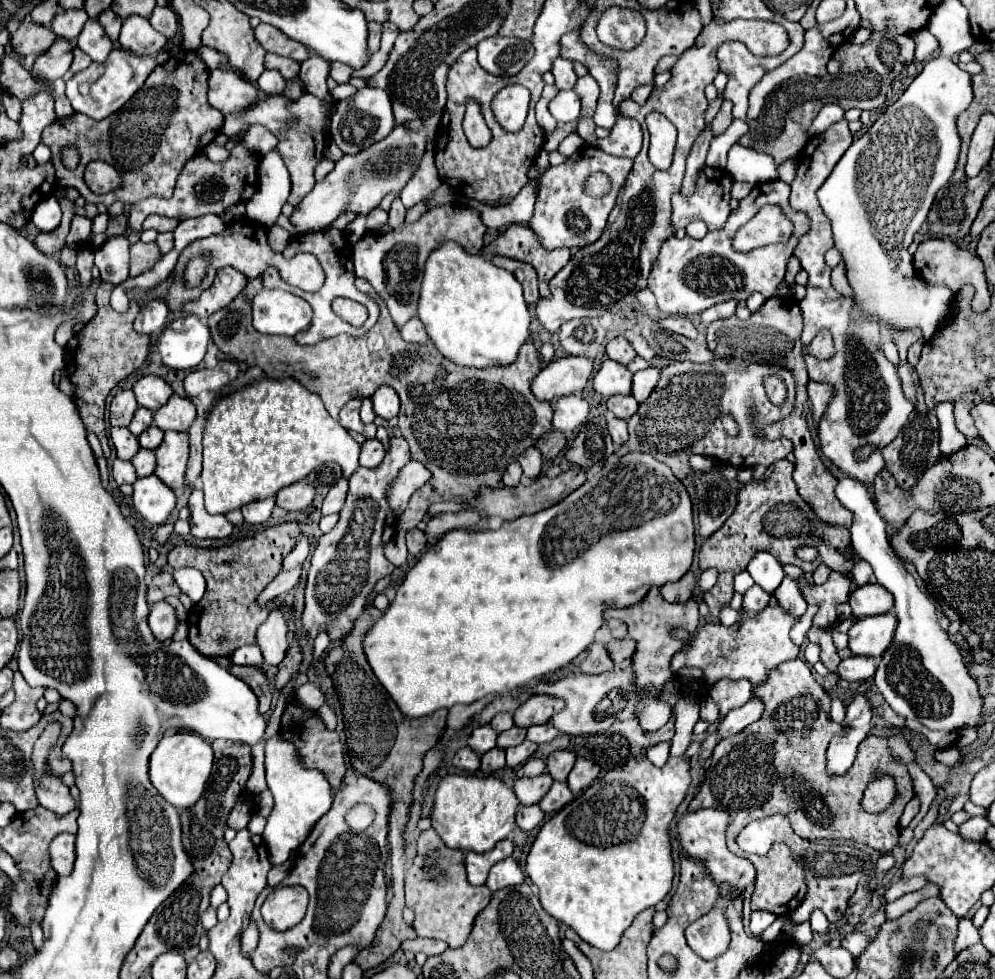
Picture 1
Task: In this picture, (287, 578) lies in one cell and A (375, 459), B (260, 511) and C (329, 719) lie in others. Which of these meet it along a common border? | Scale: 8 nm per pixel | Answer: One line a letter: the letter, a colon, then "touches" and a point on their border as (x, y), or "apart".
A: apart
B: apart
C: apart

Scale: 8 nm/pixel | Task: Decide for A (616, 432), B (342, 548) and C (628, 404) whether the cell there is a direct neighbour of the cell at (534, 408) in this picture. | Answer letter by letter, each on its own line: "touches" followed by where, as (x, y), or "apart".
A: apart
B: touches (408, 446)
C: apart

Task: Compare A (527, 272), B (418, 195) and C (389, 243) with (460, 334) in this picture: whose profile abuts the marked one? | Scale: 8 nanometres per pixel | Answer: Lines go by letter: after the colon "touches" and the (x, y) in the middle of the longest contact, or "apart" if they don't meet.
A: touches (514, 277)
B: apart
C: touches (428, 258)

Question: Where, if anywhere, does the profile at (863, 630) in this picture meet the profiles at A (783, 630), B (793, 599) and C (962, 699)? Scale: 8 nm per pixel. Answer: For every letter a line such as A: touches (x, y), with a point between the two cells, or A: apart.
A: apart
B: apart
C: touches (893, 633)

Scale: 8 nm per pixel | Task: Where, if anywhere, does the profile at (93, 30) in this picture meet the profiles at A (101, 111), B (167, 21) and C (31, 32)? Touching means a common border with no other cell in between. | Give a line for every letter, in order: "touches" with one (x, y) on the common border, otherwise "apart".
A: touches (106, 58)
B: apart
C: apart

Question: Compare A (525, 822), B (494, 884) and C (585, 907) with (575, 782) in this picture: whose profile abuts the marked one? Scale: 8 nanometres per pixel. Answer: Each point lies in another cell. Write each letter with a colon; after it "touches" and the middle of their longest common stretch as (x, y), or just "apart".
A: apart
B: apart
C: touches (589, 785)

